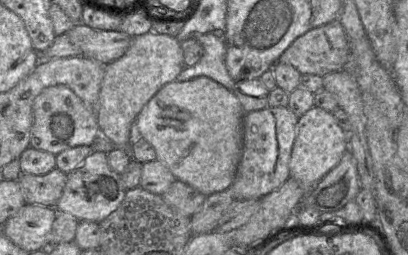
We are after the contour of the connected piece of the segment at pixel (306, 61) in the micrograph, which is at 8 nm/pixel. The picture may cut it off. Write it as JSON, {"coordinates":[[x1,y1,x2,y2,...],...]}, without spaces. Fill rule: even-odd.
{"coordinates":[[339,19,313,28,298,37,280,56,278,62,290,64,301,74,325,76,343,70,350,60,350,44]]}

